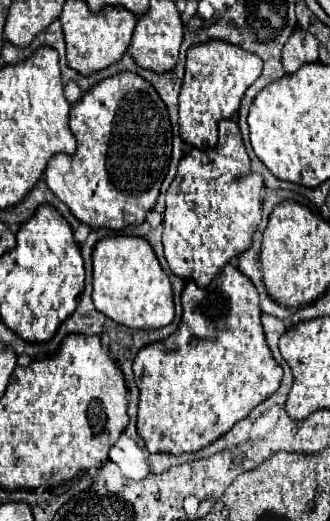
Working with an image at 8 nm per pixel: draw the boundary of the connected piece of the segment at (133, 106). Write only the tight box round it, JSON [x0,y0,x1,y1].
[44,72,172,230]

